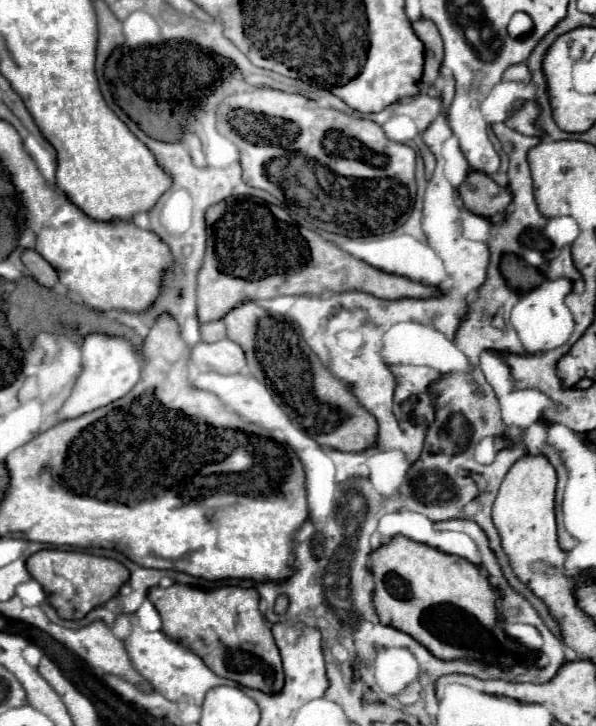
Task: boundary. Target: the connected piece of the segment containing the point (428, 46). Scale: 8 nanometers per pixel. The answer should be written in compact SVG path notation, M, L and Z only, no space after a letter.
M417 20L413 22L413 30L417 38L425 46L425 64L423 64L423 76L421 82L425 86L431 86L439 76L439 66L443 62L443 40L439 36L437 26L431 20Z

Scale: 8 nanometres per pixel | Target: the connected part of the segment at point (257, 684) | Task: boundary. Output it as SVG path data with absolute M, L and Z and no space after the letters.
M173 584L169 588L155 586L149 588L147 598L153 602L153 606L157 608L163 620L163 632L173 640L181 642L183 646L187 646L189 650L193 650L217 676L231 678L237 684L257 688L263 692L279 692L283 688L281 656L271 636L271 628L267 626L265 618L259 612L259 594L253 586L251 588L221 586L209 592L193 586L183 586L183 584Z

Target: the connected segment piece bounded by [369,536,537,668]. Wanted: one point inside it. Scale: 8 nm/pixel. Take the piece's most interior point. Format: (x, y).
(419, 590)

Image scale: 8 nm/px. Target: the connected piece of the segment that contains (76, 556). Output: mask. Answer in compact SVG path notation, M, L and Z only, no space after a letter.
M39 550L27 558L27 570L43 586L49 604L65 620L83 618L91 608L113 598L129 578L129 570L121 562L73 550Z

